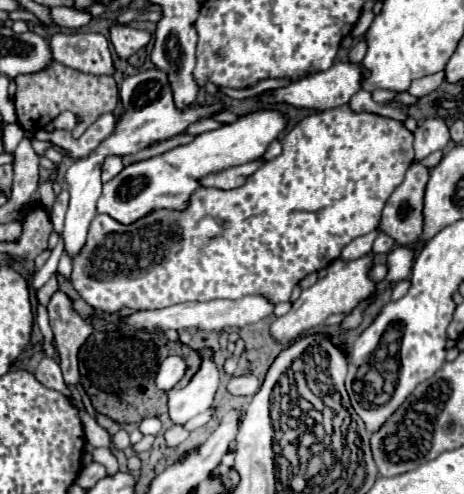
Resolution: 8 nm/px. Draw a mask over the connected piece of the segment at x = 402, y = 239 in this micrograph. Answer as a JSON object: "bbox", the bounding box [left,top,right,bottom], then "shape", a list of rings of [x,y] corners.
{"bbox":[382,162,429,246],"shape":[[[414,162],[382,212],[382,232],[390,234],[400,246],[416,242],[420,230],[424,230],[424,193],[429,172],[422,164]]]}

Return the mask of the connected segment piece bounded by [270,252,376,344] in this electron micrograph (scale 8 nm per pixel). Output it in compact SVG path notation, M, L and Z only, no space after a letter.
M368 252L356 260L344 262L344 260L334 260L328 270L326 276L322 280L318 280L314 286L302 290L300 298L292 304L292 310L286 316L280 316L272 326L270 332L276 340L288 344L292 340L296 340L298 336L310 332L312 328L318 328L324 324L324 320L332 314L340 314L340 312L350 312L352 308L356 308L360 302L368 300L374 290L376 290L376 282L370 280L370 272L374 268L374 252Z

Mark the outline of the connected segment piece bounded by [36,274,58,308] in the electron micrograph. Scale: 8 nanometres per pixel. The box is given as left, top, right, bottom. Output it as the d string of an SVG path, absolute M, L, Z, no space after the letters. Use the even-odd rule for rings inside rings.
M56 274L36 292L36 298L38 298L38 304L42 304L44 308L48 306L48 302L50 302L50 298L52 298L52 294L58 290L58 282L56 282Z

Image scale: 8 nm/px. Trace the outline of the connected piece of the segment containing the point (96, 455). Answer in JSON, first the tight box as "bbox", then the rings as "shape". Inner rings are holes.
{"bbox":[93,448,118,474],"shape":[[[96,448],[93,452],[93,461],[100,462],[108,468],[108,474],[114,474],[118,470],[118,462],[116,456],[110,448]]]}

